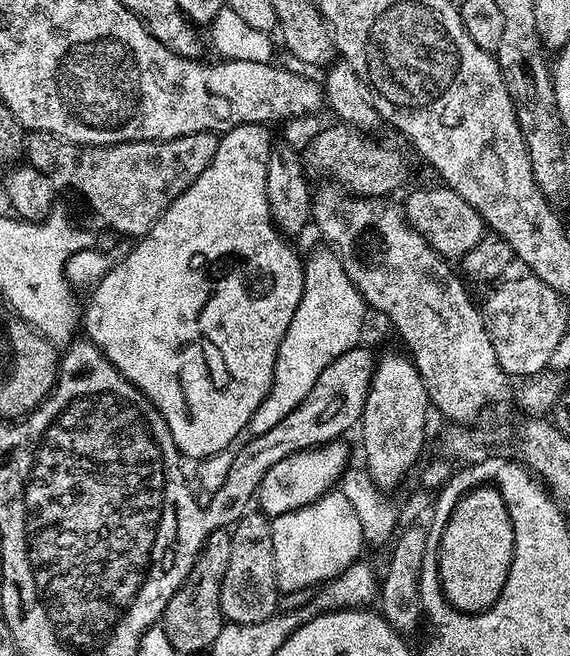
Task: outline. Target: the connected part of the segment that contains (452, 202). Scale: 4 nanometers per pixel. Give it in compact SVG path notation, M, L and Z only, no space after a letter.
M447 186L439 187L420 188L417 192L410 193L408 201L403 201L402 207L412 229L422 234L437 254L445 258L463 258L486 235L484 219L478 210L474 210L474 206L470 206L470 202L466 202L466 198L462 198L462 194Z

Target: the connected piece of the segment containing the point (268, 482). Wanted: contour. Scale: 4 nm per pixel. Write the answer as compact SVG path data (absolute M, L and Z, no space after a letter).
M343 439L332 440L318 448L307 448L282 458L275 466L270 466L256 490L255 499L260 500L259 511L267 517L281 516L309 504L319 496L333 491L339 485L345 468L349 467L348 448Z

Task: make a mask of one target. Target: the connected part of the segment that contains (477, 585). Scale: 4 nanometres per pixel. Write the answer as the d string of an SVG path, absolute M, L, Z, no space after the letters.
M481 486L465 491L464 496L452 508L448 521L444 524L444 533L438 536L438 574L440 575L440 591L445 600L460 612L484 612L502 594L506 586L506 578L510 574L512 555L514 554L514 526L510 522L510 514L506 510L506 502L500 489L495 486Z

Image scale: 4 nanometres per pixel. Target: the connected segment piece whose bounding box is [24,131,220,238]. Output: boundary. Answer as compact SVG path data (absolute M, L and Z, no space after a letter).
M49 132L27 133L26 160L45 172L58 190L73 188L108 228L124 236L145 236L161 214L210 166L220 145L214 132L195 132L173 140L135 140L129 144L71 144Z

